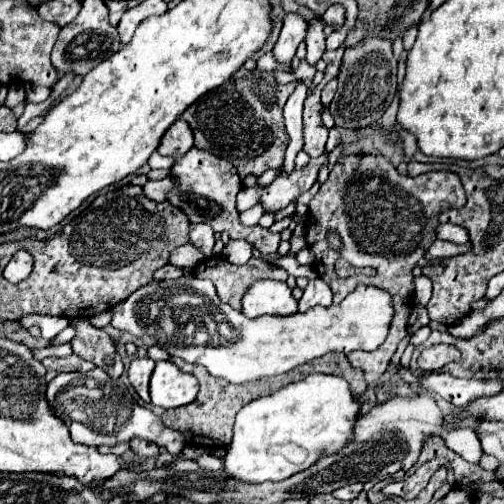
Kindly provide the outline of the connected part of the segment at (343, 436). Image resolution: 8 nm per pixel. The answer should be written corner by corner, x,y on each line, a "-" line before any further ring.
311,375
303,381
291,383
267,397
259,397
247,403
235,421
235,435
227,453
223,457
223,471
241,483
263,483
263,481
283,481
293,473
299,473
315,463
319,455
337,453
349,439
351,429
357,419
359,401
351,397
347,381
333,375

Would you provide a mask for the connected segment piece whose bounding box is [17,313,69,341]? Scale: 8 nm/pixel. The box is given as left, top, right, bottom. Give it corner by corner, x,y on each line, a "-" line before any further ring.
31,313
31,315
23,315
17,319
17,323
23,329
29,329
33,325
37,325
41,329
43,339
51,341
61,329
65,329
69,325
67,317
53,317
53,315
39,315
39,313

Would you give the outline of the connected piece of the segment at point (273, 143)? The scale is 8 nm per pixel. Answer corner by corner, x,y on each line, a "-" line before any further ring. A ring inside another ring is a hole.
243,67
219,89
205,93
195,101
181,117
191,125
195,135
195,147
227,157
237,167
241,179
247,175
263,175
267,169
279,169
283,165
283,153
289,143
283,125
283,105
295,91
299,81
277,85
273,73
267,71
245,71
-
225,89
231,93
225,95

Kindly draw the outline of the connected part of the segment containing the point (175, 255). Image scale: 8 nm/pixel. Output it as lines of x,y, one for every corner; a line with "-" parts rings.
189,241
189,243
177,247
177,249
171,253
169,263
175,265
175,267
195,267
195,265
199,265
199,261
203,261
203,259
205,259
203,251
199,251
199,249

